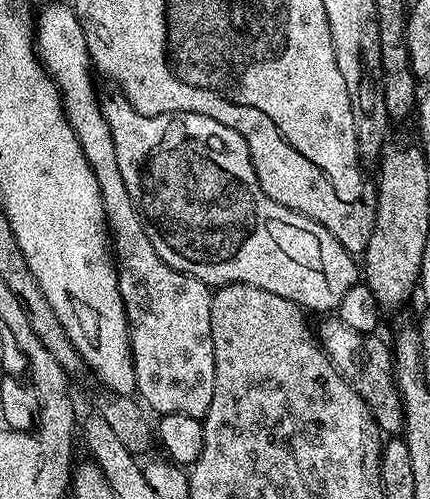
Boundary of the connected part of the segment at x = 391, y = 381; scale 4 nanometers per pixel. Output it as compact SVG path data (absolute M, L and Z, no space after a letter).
M327 317L320 327L317 327L317 338L329 361L337 369L337 373L354 389L369 405L369 413L377 421L380 432L387 437L399 437L403 434L405 413L401 405L401 393L395 380L395 357L390 346L387 347L378 338L378 334L357 333L357 329L349 329L345 321L337 317Z

